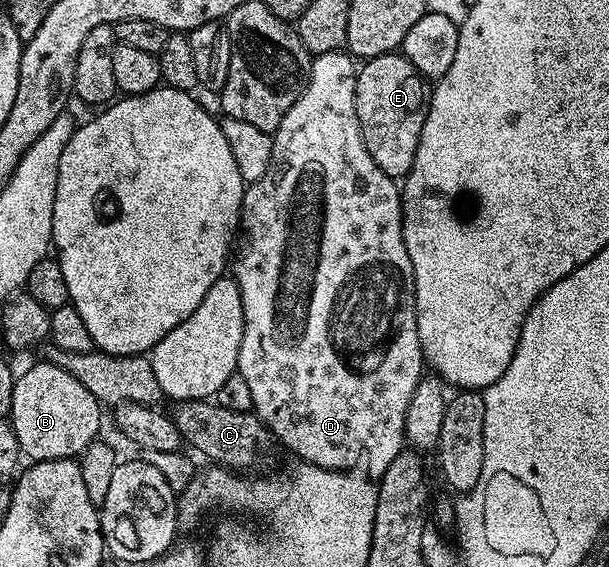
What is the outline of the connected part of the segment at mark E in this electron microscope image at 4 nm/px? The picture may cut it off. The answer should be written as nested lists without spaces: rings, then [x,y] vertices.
[[[400,52],[384,53],[378,57],[368,58],[357,70],[355,83],[355,115],[359,119],[359,131],[371,159],[388,177],[404,179],[415,163],[415,151],[419,147],[419,135],[423,135],[423,123],[427,119],[430,82]]]

